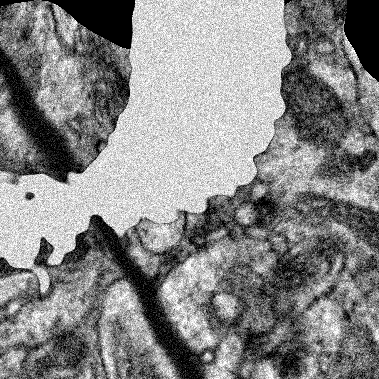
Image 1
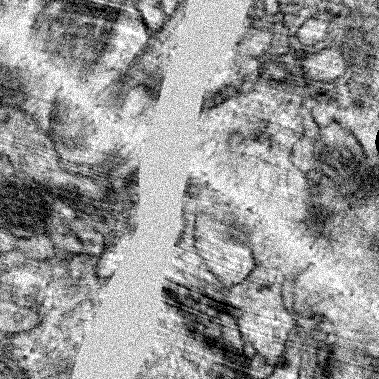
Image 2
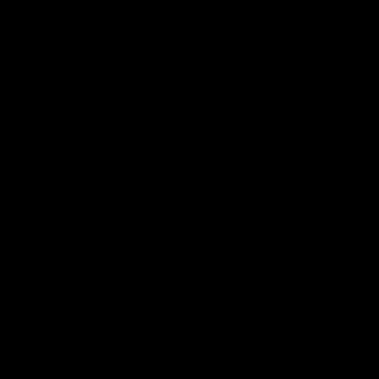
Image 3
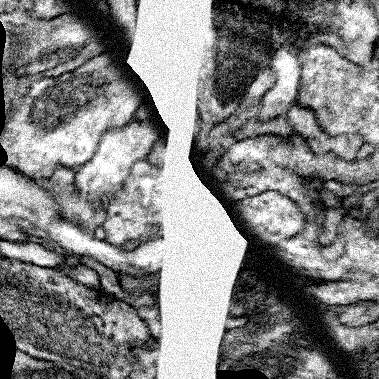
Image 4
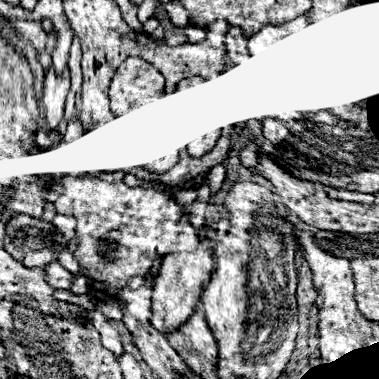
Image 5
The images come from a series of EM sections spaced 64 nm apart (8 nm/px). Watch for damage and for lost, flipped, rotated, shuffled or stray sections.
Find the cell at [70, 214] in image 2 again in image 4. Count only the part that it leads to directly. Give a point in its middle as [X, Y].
[264, 81]

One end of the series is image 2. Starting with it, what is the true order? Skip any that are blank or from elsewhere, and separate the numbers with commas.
2, 5, 1, 4

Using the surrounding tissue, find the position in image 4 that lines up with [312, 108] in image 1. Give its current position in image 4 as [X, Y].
[377, 370]

